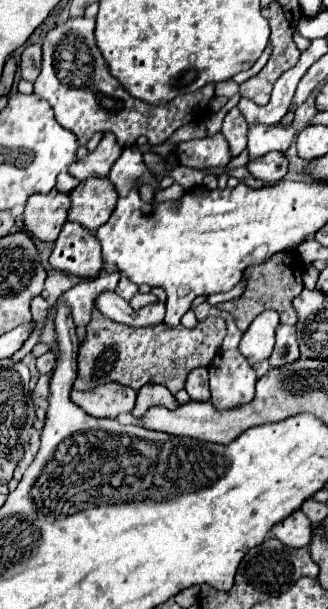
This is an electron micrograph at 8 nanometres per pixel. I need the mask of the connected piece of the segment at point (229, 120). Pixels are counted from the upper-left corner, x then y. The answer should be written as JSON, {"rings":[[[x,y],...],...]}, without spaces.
{"rings":[[[233,108],[221,126],[221,134],[229,143],[232,158],[237,157],[247,146],[247,122],[243,114]]]}

